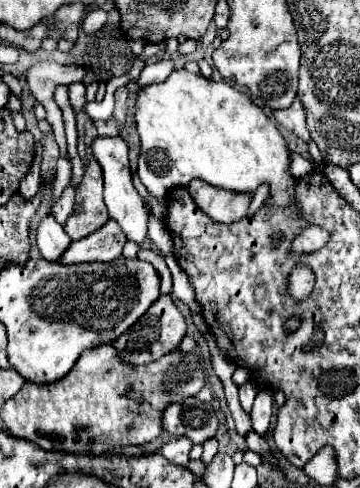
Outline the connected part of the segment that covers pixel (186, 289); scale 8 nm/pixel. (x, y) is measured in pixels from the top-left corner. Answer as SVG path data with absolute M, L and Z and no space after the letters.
M167 254L167 256L163 256L163 258L165 258L165 262L167 262L167 266L169 266L171 274L173 274L173 294L175 294L179 300L183 300L183 302L189 306L191 312L201 314L201 308L199 308L199 304L197 304L197 300L195 300L195 292L193 292L189 280L187 280L187 274L179 268L175 256L173 256L173 254Z

